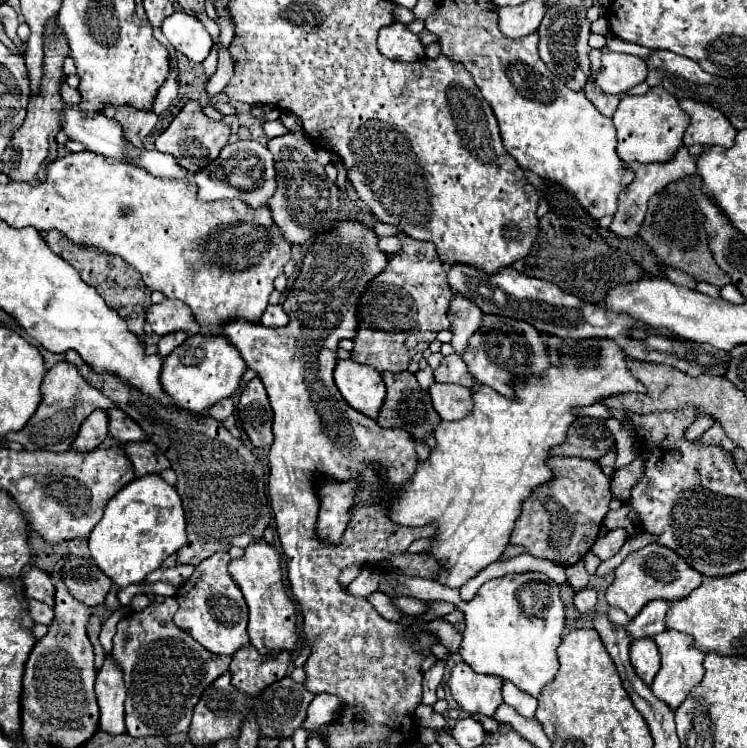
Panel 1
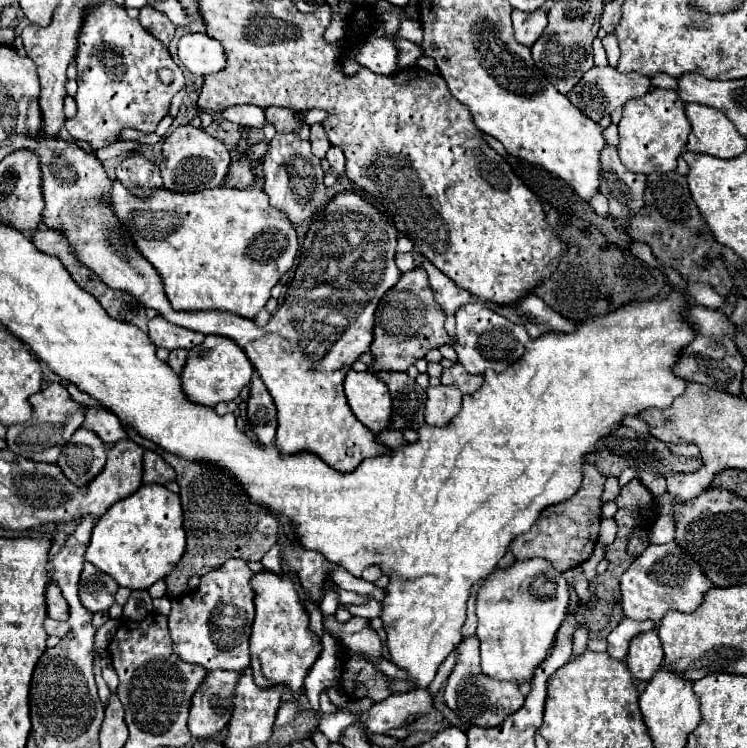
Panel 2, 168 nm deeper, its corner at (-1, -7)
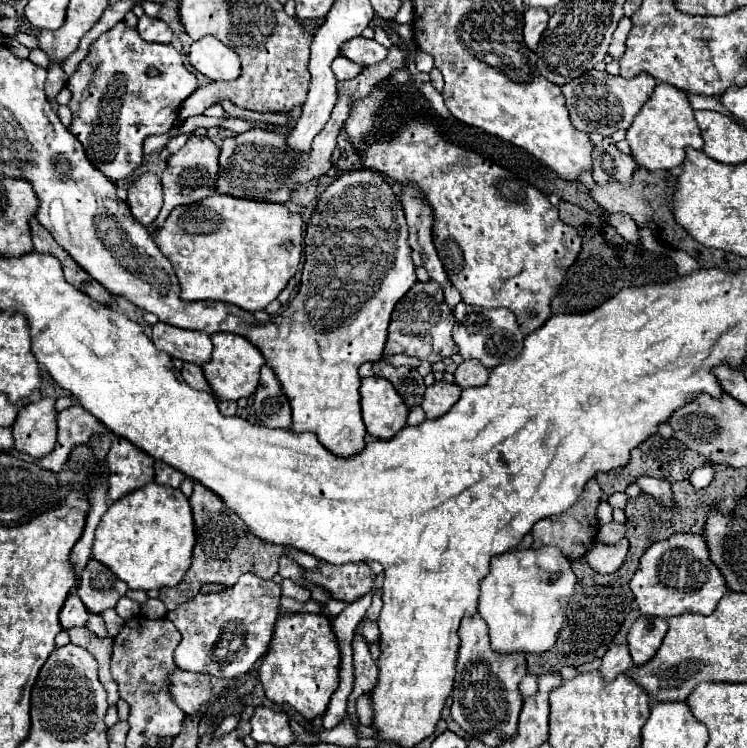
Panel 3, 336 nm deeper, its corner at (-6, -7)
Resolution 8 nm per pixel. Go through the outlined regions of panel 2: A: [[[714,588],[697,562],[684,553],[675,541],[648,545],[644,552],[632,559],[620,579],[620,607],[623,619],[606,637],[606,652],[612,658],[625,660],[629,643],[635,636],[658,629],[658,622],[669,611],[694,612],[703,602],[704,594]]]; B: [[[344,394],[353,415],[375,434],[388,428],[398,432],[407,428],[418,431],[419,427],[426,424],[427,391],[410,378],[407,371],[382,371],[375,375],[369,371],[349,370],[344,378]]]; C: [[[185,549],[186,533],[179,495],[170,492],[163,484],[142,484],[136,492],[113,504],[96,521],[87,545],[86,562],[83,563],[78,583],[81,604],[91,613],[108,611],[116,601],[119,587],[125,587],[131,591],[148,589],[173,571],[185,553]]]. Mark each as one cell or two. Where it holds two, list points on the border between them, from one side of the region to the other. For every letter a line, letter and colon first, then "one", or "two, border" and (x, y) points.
A: two, border (623, 617), (639, 621), (649, 618), (657, 623)
B: two, border (378, 375), (387, 388), (391, 399), (389, 427)
C: two, border (86, 561), (105, 571), (120, 586)

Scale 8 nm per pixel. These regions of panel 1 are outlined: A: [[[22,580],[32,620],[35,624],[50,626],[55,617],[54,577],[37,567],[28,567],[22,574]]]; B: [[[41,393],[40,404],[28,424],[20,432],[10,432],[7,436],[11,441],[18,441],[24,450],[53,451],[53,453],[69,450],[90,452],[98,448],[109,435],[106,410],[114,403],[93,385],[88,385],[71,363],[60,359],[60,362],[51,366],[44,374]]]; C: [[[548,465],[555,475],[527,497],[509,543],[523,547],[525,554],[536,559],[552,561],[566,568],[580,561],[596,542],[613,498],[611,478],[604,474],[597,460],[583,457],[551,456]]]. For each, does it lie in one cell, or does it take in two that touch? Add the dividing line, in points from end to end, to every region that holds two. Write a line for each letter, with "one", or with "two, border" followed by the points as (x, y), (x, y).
A: two, border (27, 598), (34, 598), (52, 606)
B: two, border (105, 410), (96, 408), (79, 425), (79, 429), (69, 447), (70, 449)
C: one

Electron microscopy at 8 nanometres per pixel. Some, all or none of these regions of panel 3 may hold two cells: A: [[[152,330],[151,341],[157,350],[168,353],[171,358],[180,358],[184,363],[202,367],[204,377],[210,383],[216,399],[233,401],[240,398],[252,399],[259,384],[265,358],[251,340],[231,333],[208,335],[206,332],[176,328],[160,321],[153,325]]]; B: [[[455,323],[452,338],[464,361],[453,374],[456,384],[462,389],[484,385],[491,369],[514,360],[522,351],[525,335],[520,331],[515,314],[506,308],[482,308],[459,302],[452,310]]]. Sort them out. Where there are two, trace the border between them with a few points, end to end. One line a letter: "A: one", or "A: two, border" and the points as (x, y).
A: two, border (211, 335), (212, 351), (210, 359), (200, 366)
B: two, border (464, 360), (469, 358), (478, 359), (490, 369)

